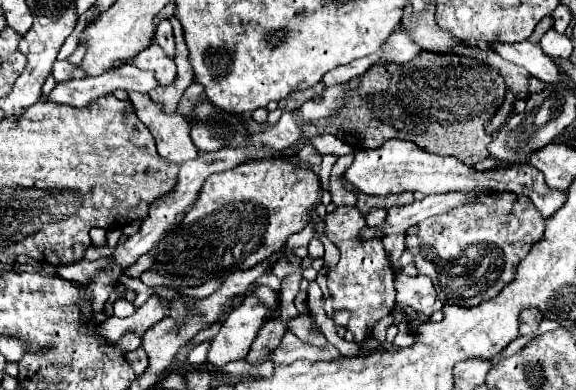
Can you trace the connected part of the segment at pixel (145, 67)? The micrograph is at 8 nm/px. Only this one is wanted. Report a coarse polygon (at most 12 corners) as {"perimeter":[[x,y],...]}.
{"perimeter":[[152,43],[132,63],[158,85],[176,79],[176,63]]}

